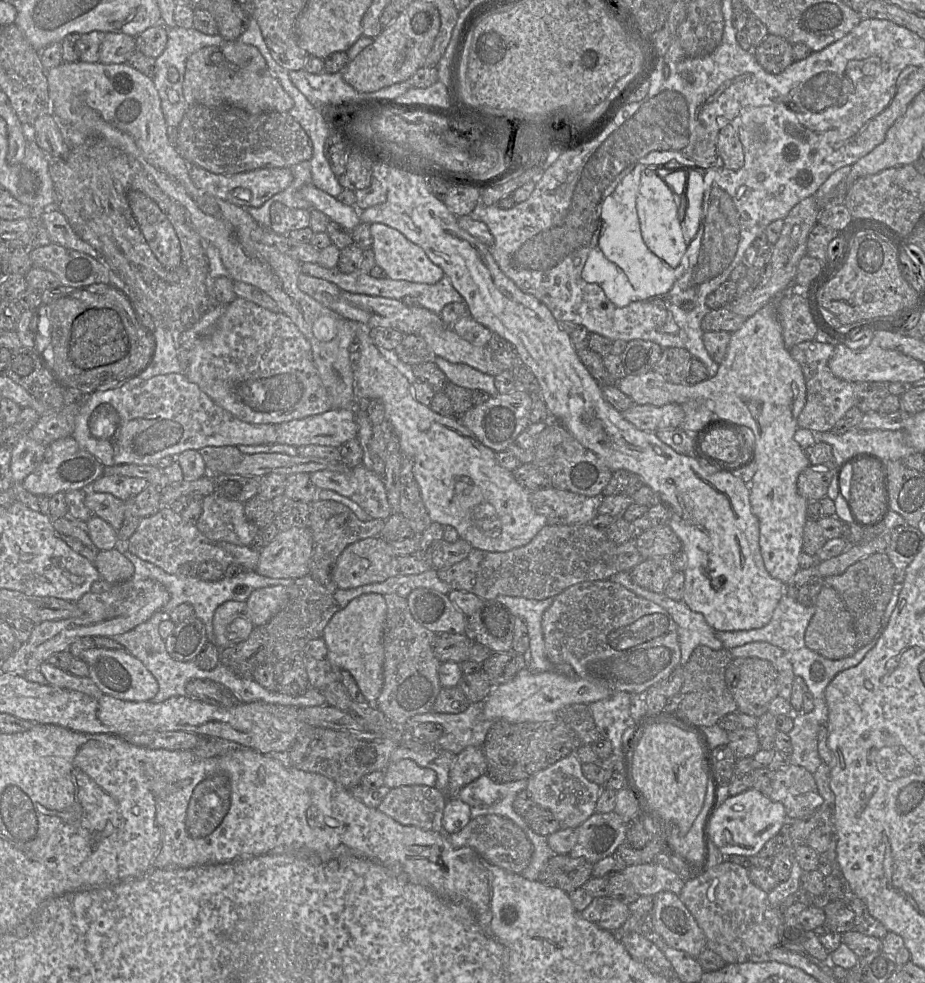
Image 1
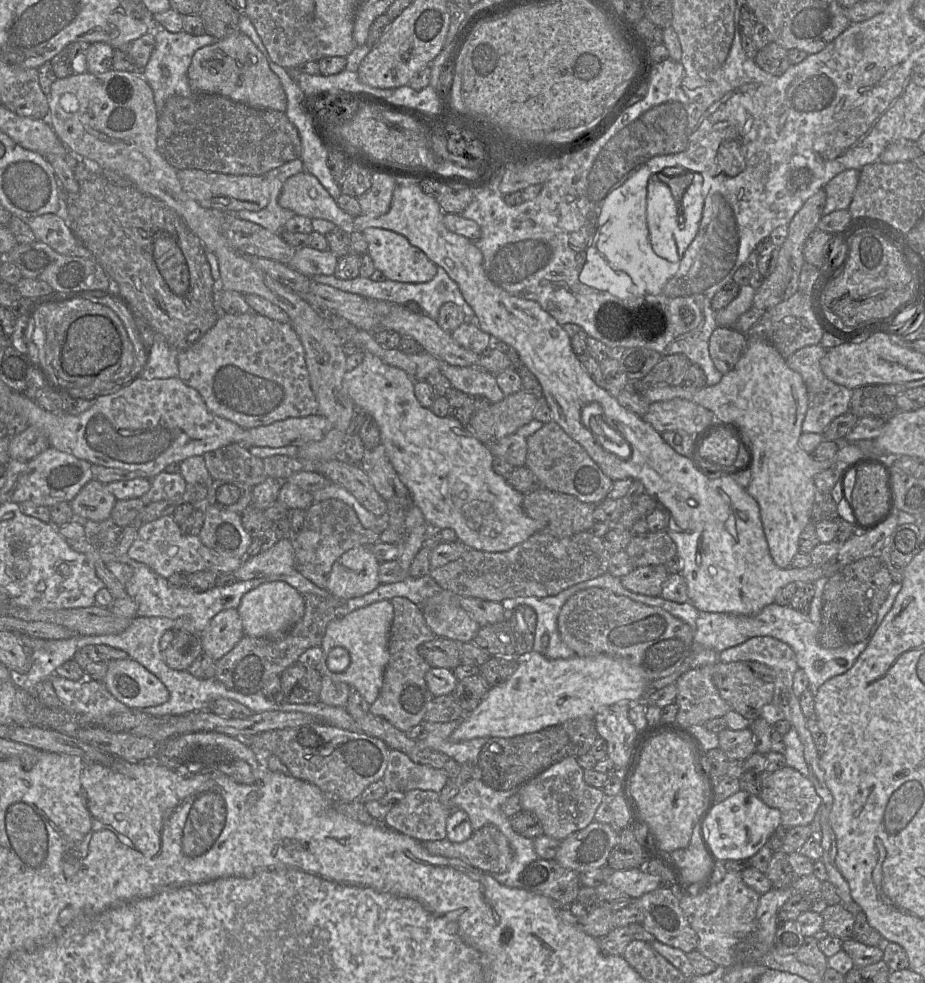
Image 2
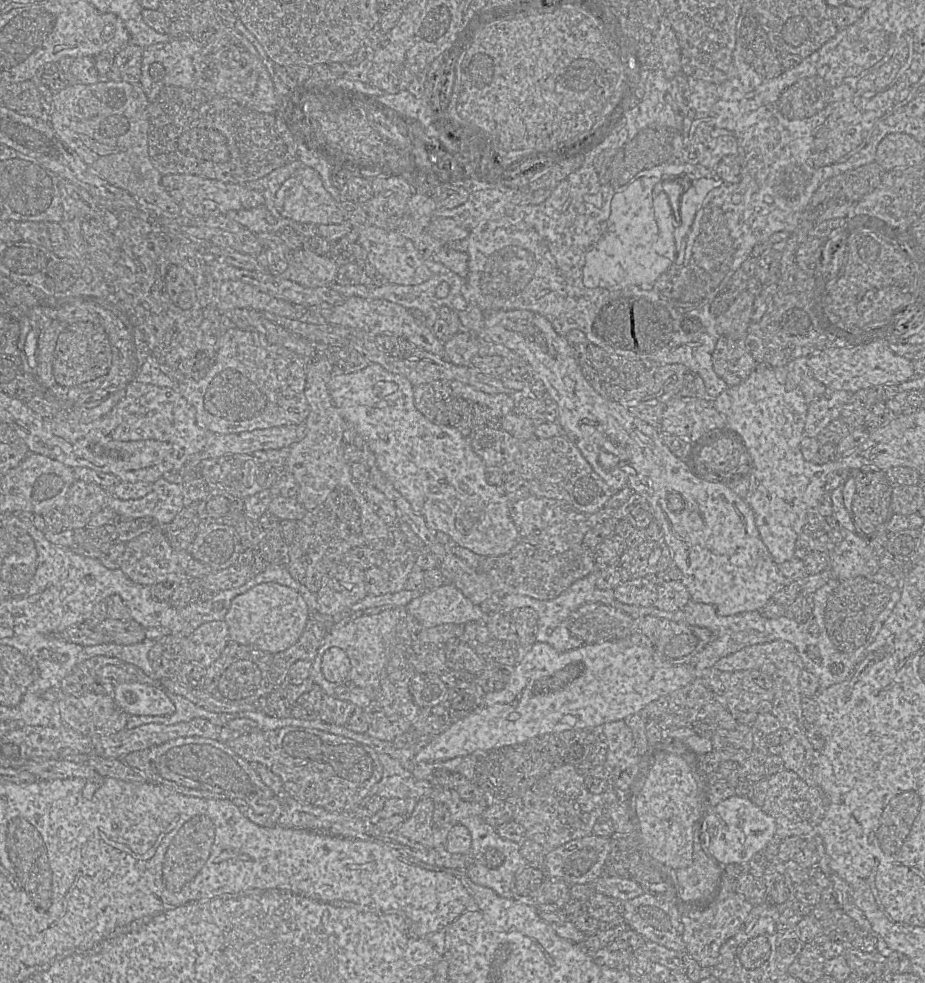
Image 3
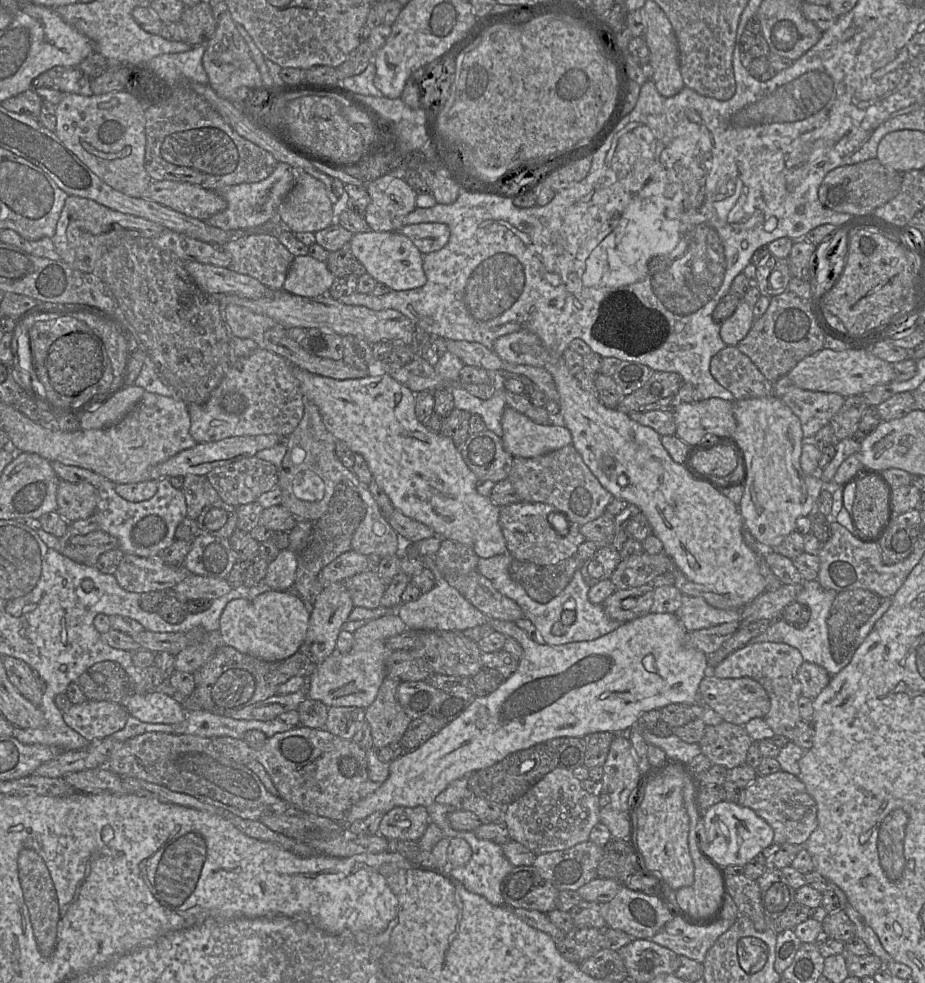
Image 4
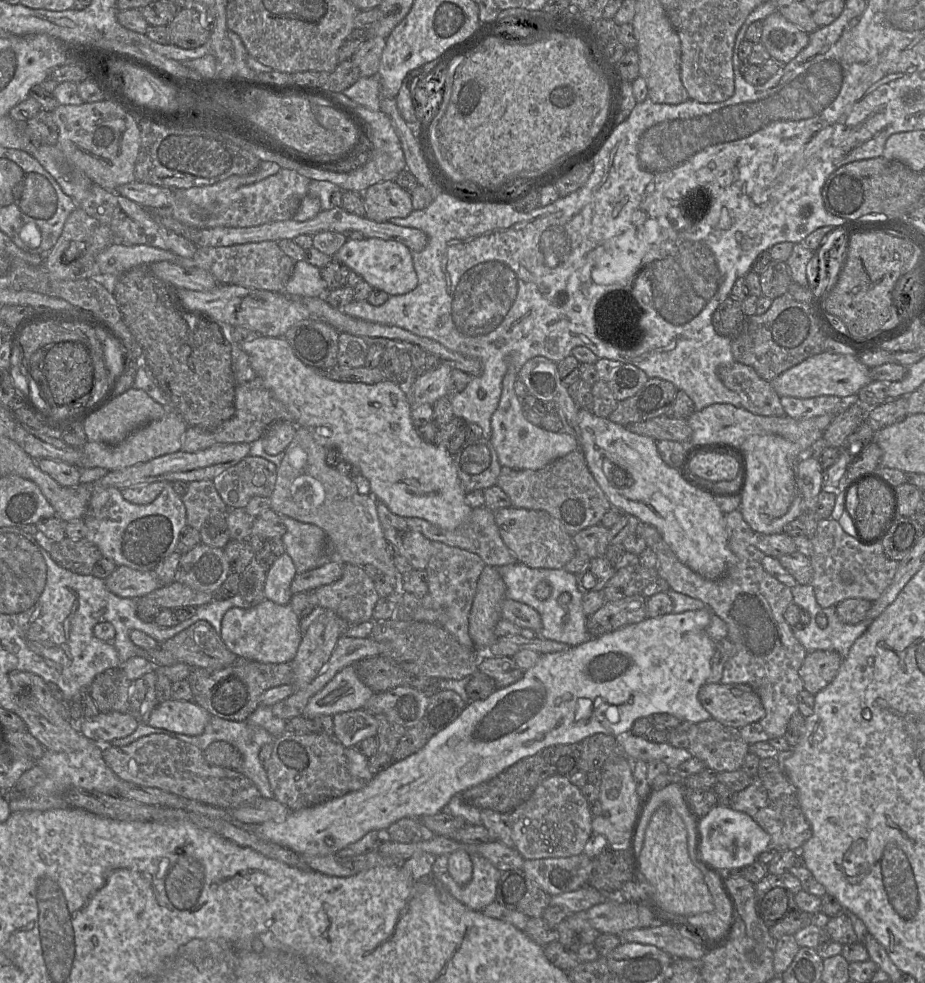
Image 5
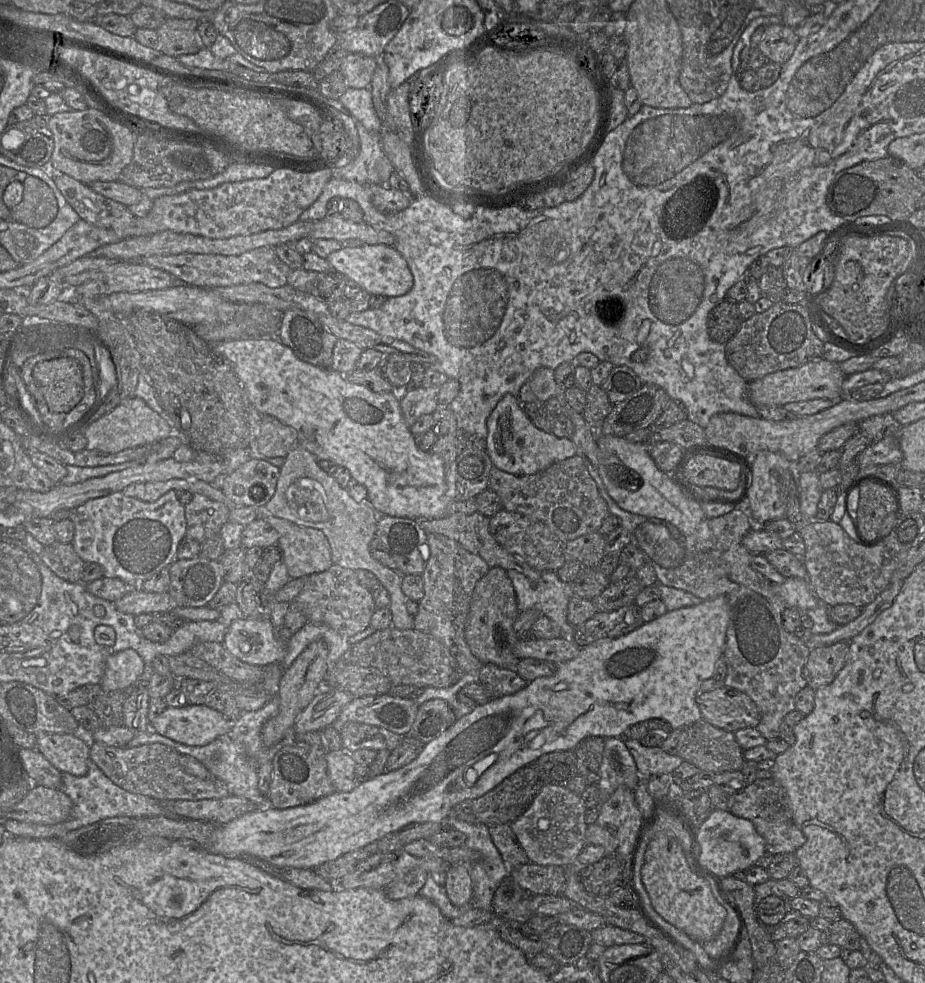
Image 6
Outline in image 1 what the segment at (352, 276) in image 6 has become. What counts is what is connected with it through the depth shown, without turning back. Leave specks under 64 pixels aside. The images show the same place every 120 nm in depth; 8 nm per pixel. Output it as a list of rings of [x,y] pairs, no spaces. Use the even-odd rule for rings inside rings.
[[[372,223],[370,232],[373,238],[372,250],[375,263],[386,272],[388,278],[413,283],[435,284],[444,276],[442,268],[435,265],[421,247],[409,241],[398,230],[382,223]]]

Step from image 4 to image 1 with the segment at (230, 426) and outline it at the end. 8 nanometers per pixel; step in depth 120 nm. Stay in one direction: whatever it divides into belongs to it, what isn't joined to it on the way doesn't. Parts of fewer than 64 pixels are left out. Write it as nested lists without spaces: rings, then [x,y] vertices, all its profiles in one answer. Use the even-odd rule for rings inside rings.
[[[241,297],[226,305],[213,328],[196,341],[188,353],[185,374],[218,406],[251,424],[281,424],[332,409],[304,334],[283,312],[272,312]]]

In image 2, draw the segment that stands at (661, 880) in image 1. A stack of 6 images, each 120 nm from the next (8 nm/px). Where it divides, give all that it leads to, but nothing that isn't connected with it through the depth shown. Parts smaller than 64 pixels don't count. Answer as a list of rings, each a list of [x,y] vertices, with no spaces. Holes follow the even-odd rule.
[[[643,869],[612,871],[606,882],[627,894],[632,900],[637,900],[661,887],[660,877],[649,874]]]

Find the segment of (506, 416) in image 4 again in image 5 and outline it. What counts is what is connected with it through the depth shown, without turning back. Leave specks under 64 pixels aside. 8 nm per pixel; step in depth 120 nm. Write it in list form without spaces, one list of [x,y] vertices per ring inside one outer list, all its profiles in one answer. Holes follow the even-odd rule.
[[[508,376],[502,381],[502,394],[496,411],[491,417],[492,434],[490,441],[496,450],[502,467],[513,469],[538,470],[552,461],[579,449],[579,441],[572,435],[545,430],[532,424],[524,415],[524,408],[515,393],[514,384],[517,376]]]

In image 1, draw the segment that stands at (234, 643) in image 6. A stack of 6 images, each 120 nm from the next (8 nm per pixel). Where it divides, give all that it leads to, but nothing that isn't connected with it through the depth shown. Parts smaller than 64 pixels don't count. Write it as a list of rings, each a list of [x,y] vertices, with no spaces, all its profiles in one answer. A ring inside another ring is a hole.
[[[283,585],[257,589],[246,600],[254,627],[266,624],[286,603],[288,589]]]

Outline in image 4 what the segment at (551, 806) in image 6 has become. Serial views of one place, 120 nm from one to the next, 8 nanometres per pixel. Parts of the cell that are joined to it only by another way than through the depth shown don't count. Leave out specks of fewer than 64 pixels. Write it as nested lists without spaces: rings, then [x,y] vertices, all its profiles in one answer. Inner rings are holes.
[[[557,767],[539,780],[521,798],[504,808],[503,823],[509,831],[511,840],[521,843],[535,855],[561,851],[588,841],[592,828],[600,822],[599,796],[588,793],[582,781],[573,775],[573,771]]]

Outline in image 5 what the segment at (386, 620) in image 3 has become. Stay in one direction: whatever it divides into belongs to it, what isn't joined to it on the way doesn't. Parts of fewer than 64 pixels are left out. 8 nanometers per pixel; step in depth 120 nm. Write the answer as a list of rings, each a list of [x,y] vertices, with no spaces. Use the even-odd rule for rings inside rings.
[[[355,665],[347,666],[309,700],[301,715],[313,720],[320,715],[363,709],[373,694],[358,677]]]

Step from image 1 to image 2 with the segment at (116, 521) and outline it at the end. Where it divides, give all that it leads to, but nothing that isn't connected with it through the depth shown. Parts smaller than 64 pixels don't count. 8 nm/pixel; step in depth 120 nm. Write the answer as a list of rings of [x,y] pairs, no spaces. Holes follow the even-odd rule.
[[[92,479],[70,502],[70,506],[75,518],[102,522],[110,519],[116,501],[104,484]]]

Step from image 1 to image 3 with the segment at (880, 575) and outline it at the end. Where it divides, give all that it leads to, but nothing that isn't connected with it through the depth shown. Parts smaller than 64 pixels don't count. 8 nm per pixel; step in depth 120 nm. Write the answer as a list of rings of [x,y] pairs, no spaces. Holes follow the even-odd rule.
[[[863,576],[839,581],[827,599],[824,614],[827,634],[837,652],[848,655],[864,641],[878,614],[887,604],[891,592],[889,587]]]

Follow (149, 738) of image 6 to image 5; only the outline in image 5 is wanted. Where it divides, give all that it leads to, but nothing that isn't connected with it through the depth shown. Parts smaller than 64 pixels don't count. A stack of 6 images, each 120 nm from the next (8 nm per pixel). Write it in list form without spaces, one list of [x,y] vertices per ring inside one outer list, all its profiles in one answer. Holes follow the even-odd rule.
[[[211,715],[211,718],[208,724],[206,725],[203,733],[196,736],[175,733],[175,732],[171,732],[169,730],[161,729],[161,728],[154,728],[149,726],[147,723],[139,723],[136,730],[132,734],[124,738],[115,739],[110,744],[117,747],[126,746],[136,741],[137,739],[150,735],[150,734],[166,734],[168,736],[177,738],[183,742],[192,744],[196,746],[197,748],[201,749],[202,751],[204,751],[211,743],[215,741],[224,741],[231,744],[242,755],[242,765],[239,767],[238,771],[240,771],[250,780],[252,780],[252,782],[258,788],[261,794],[261,797],[267,798],[267,799],[274,798],[274,793],[270,787],[267,772],[265,768],[263,767],[259,758],[259,752],[262,746],[268,743],[272,743],[275,738],[264,728],[258,725],[255,725],[249,722],[248,720],[231,721],[231,720],[226,720],[226,719]]]

